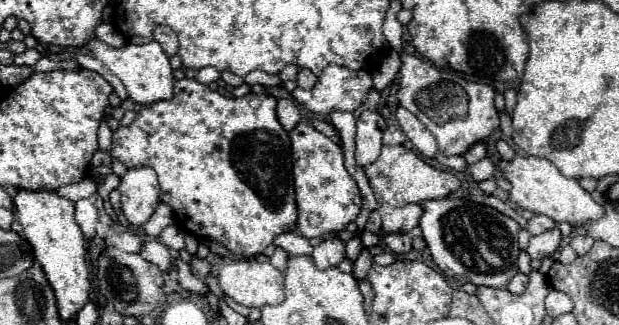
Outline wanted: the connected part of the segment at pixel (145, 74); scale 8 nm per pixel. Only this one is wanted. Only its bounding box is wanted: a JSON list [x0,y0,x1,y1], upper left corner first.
[87,40,173,104]

